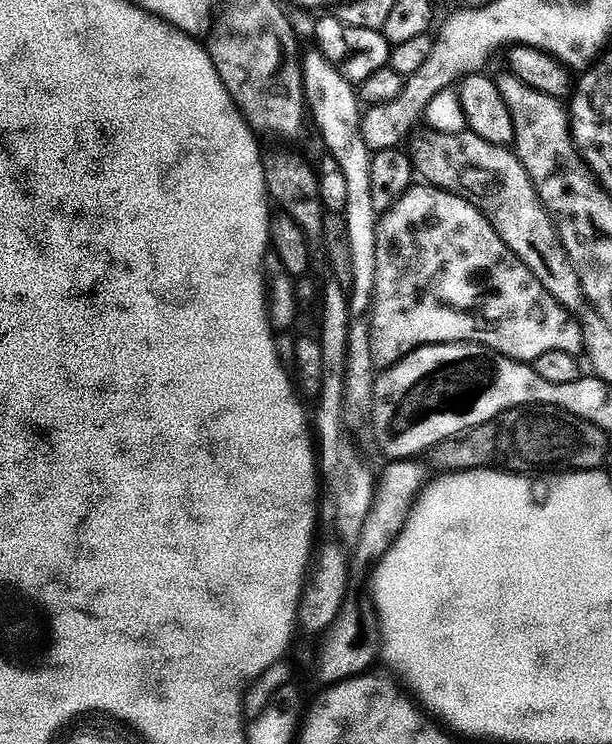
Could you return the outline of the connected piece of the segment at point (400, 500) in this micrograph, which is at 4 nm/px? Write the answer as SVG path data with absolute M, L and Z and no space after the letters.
M420 458L393 459L388 462L392 464L385 466L384 473L379 473L372 509L365 520L358 546L350 556L356 561L356 584L360 584L360 576L364 576L364 572L372 575L376 565L380 563L380 559L389 552L394 546L394 542L402 534L412 507L420 499L420 493L424 491L430 480L428 468L423 464L424 462Z

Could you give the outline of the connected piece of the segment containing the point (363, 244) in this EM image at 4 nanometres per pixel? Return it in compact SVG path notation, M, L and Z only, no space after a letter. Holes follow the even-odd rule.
M305 51L304 95L310 109L311 119L316 119L320 136L324 139L327 155L337 160L346 178L346 200L342 205L342 219L348 230L352 283L350 285L351 315L364 316L374 304L376 295L376 259L378 258L378 213L374 206L374 194L370 194L370 166L374 152L363 140L361 128L362 101L353 81L323 51ZM353 84L353 88L352 88Z

